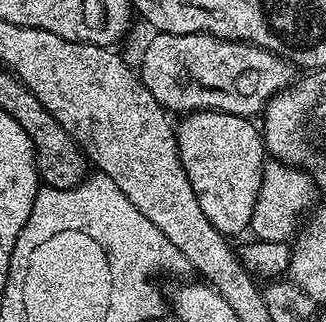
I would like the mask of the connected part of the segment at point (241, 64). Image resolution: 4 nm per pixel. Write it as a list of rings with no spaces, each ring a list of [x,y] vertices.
[[[157,32],[141,56],[139,75],[162,108],[188,114],[219,111],[248,118],[264,113],[272,96],[294,83],[294,65],[257,44],[223,40],[204,32]]]

